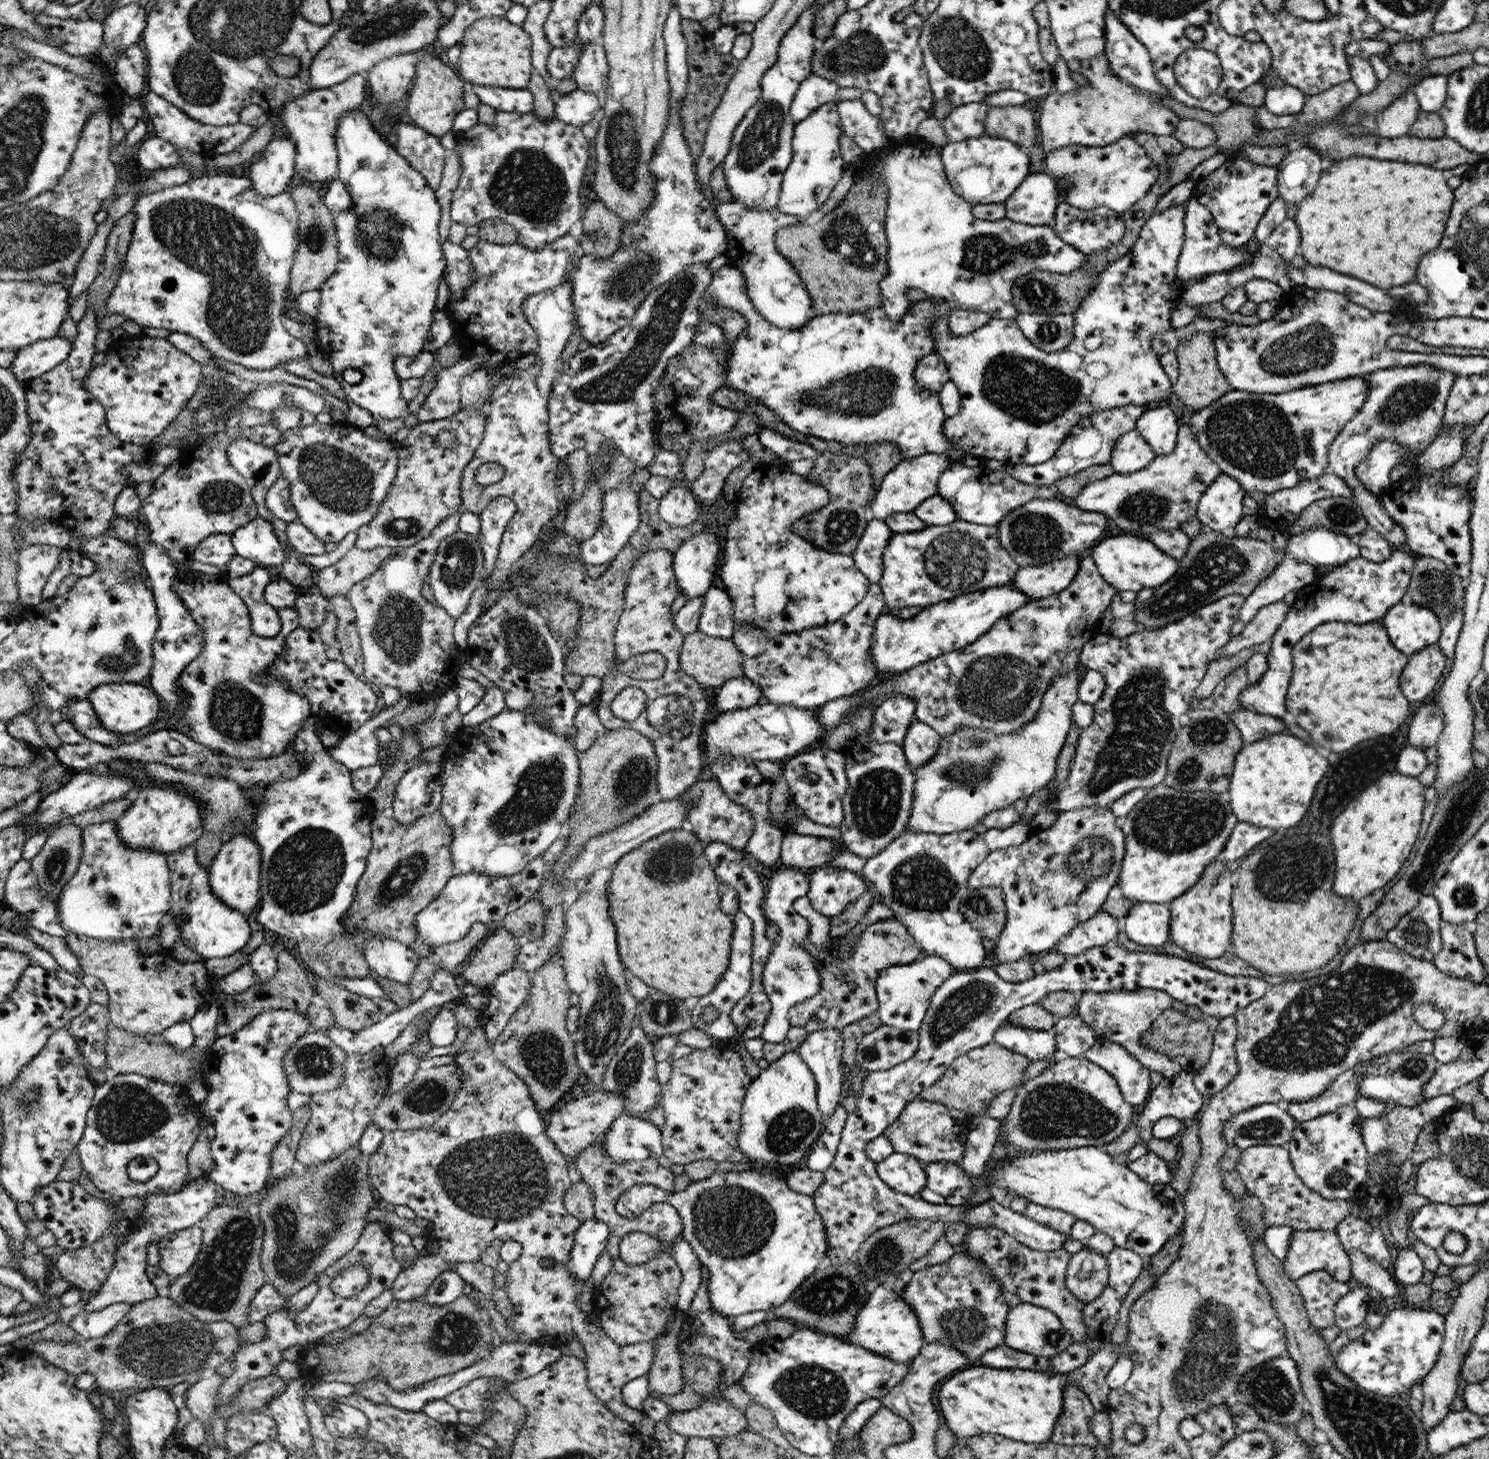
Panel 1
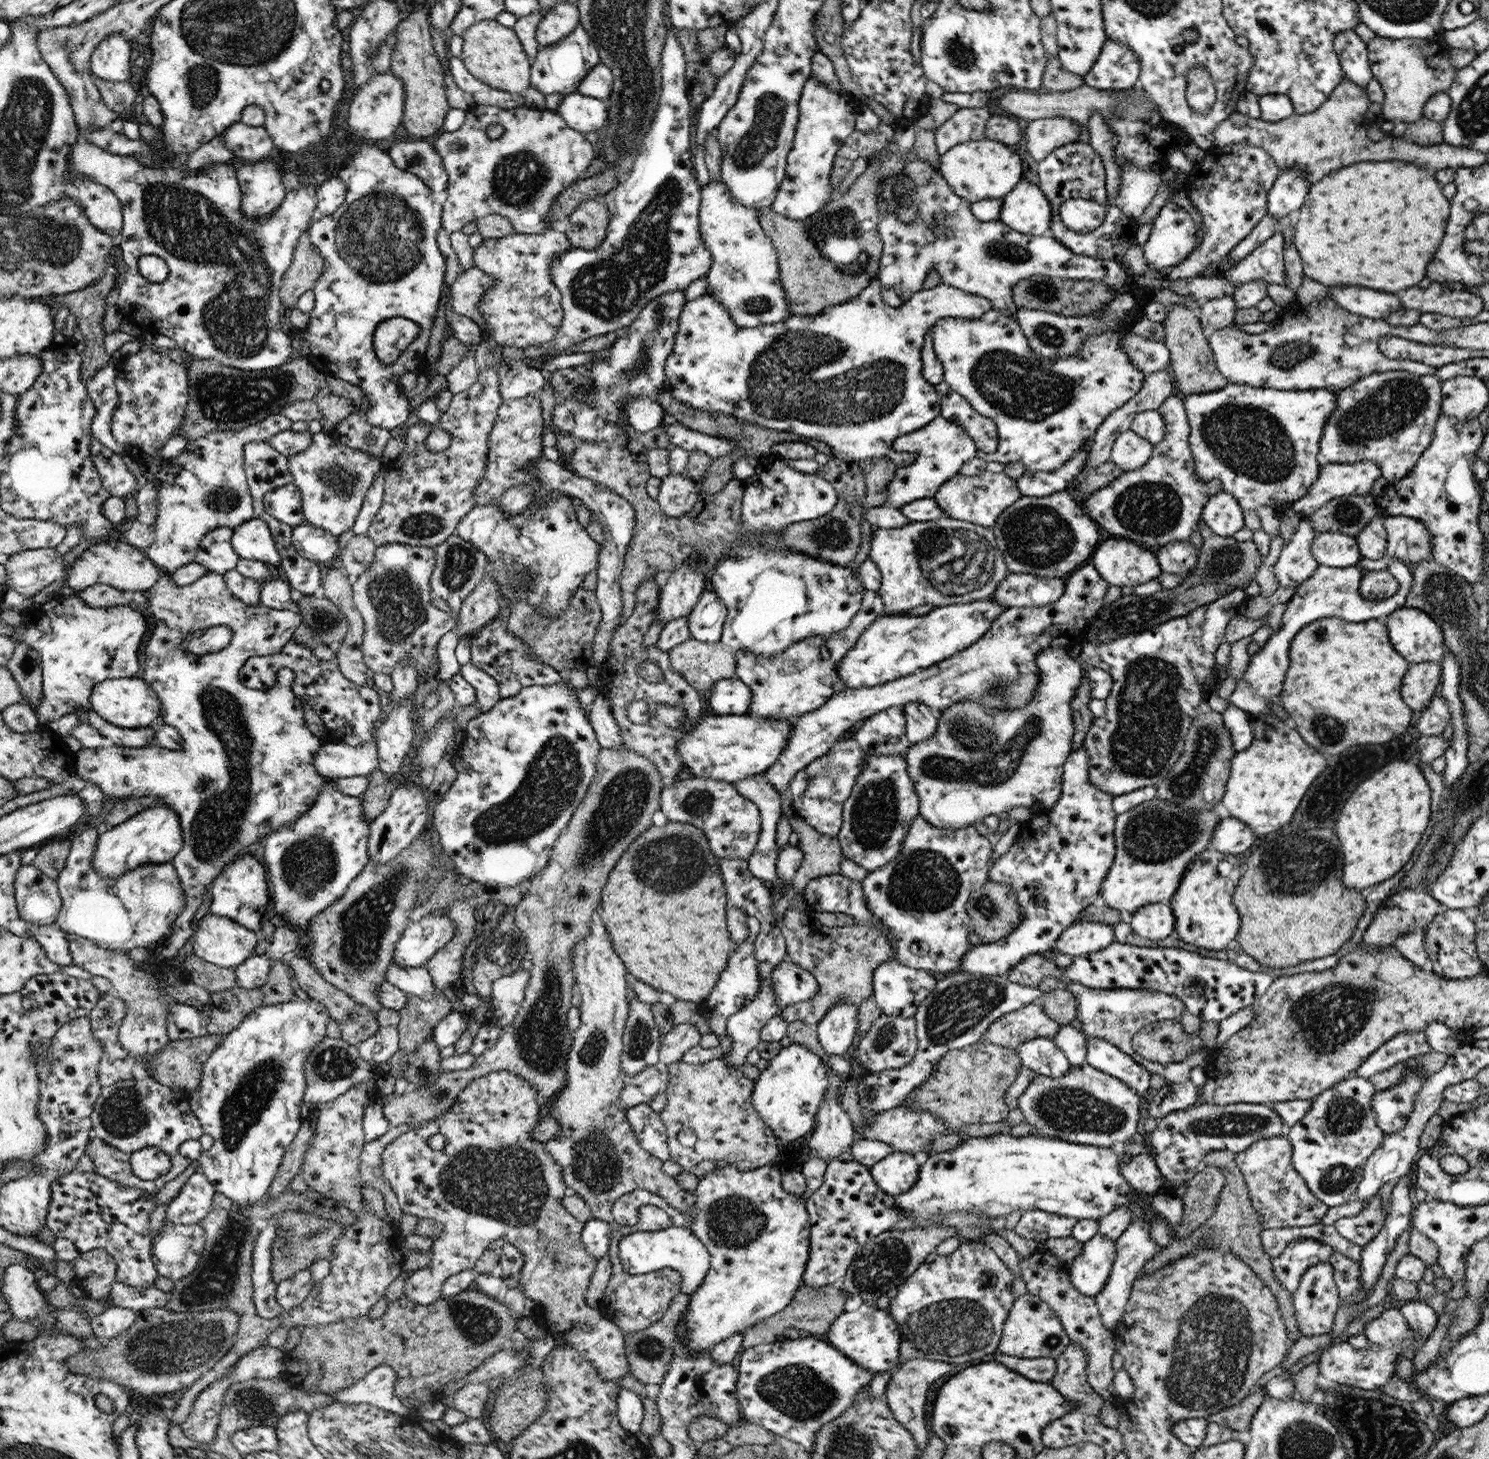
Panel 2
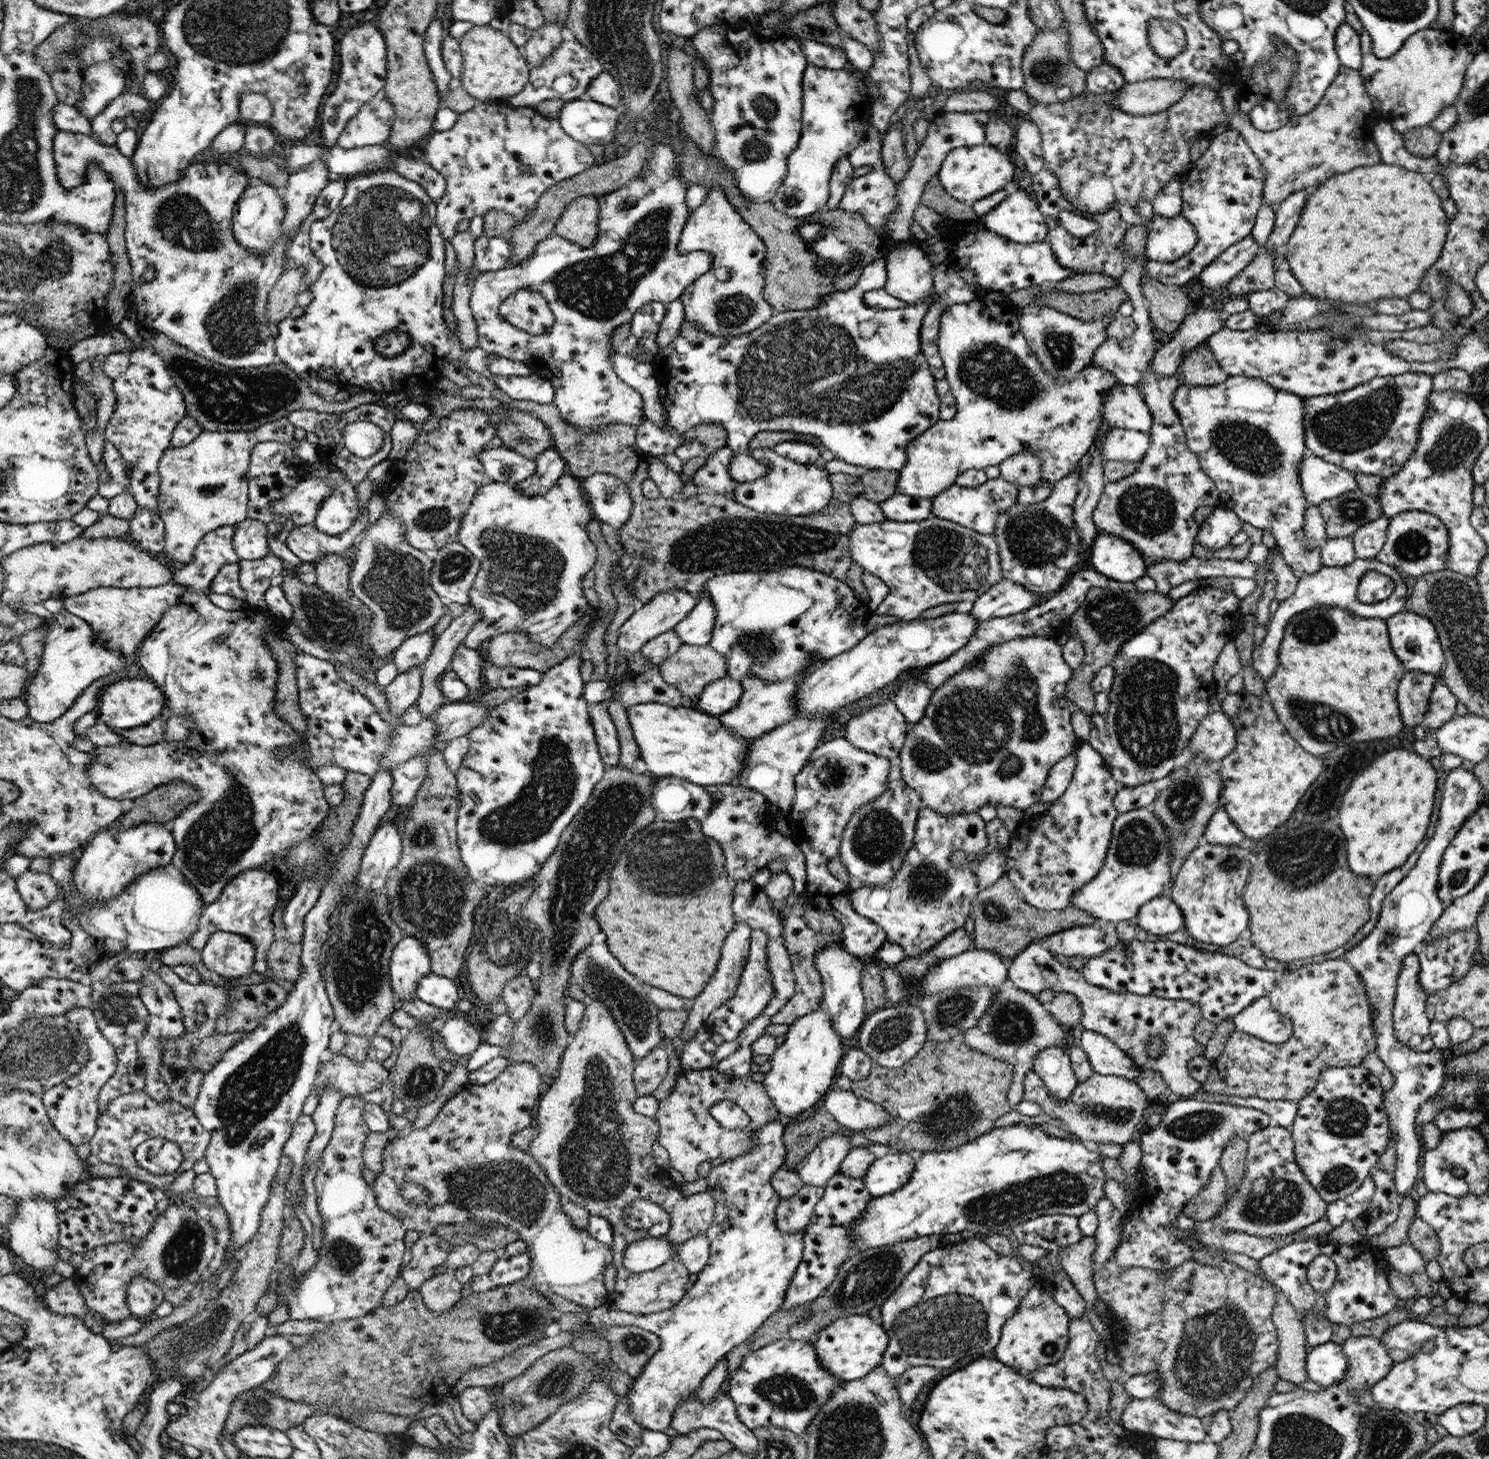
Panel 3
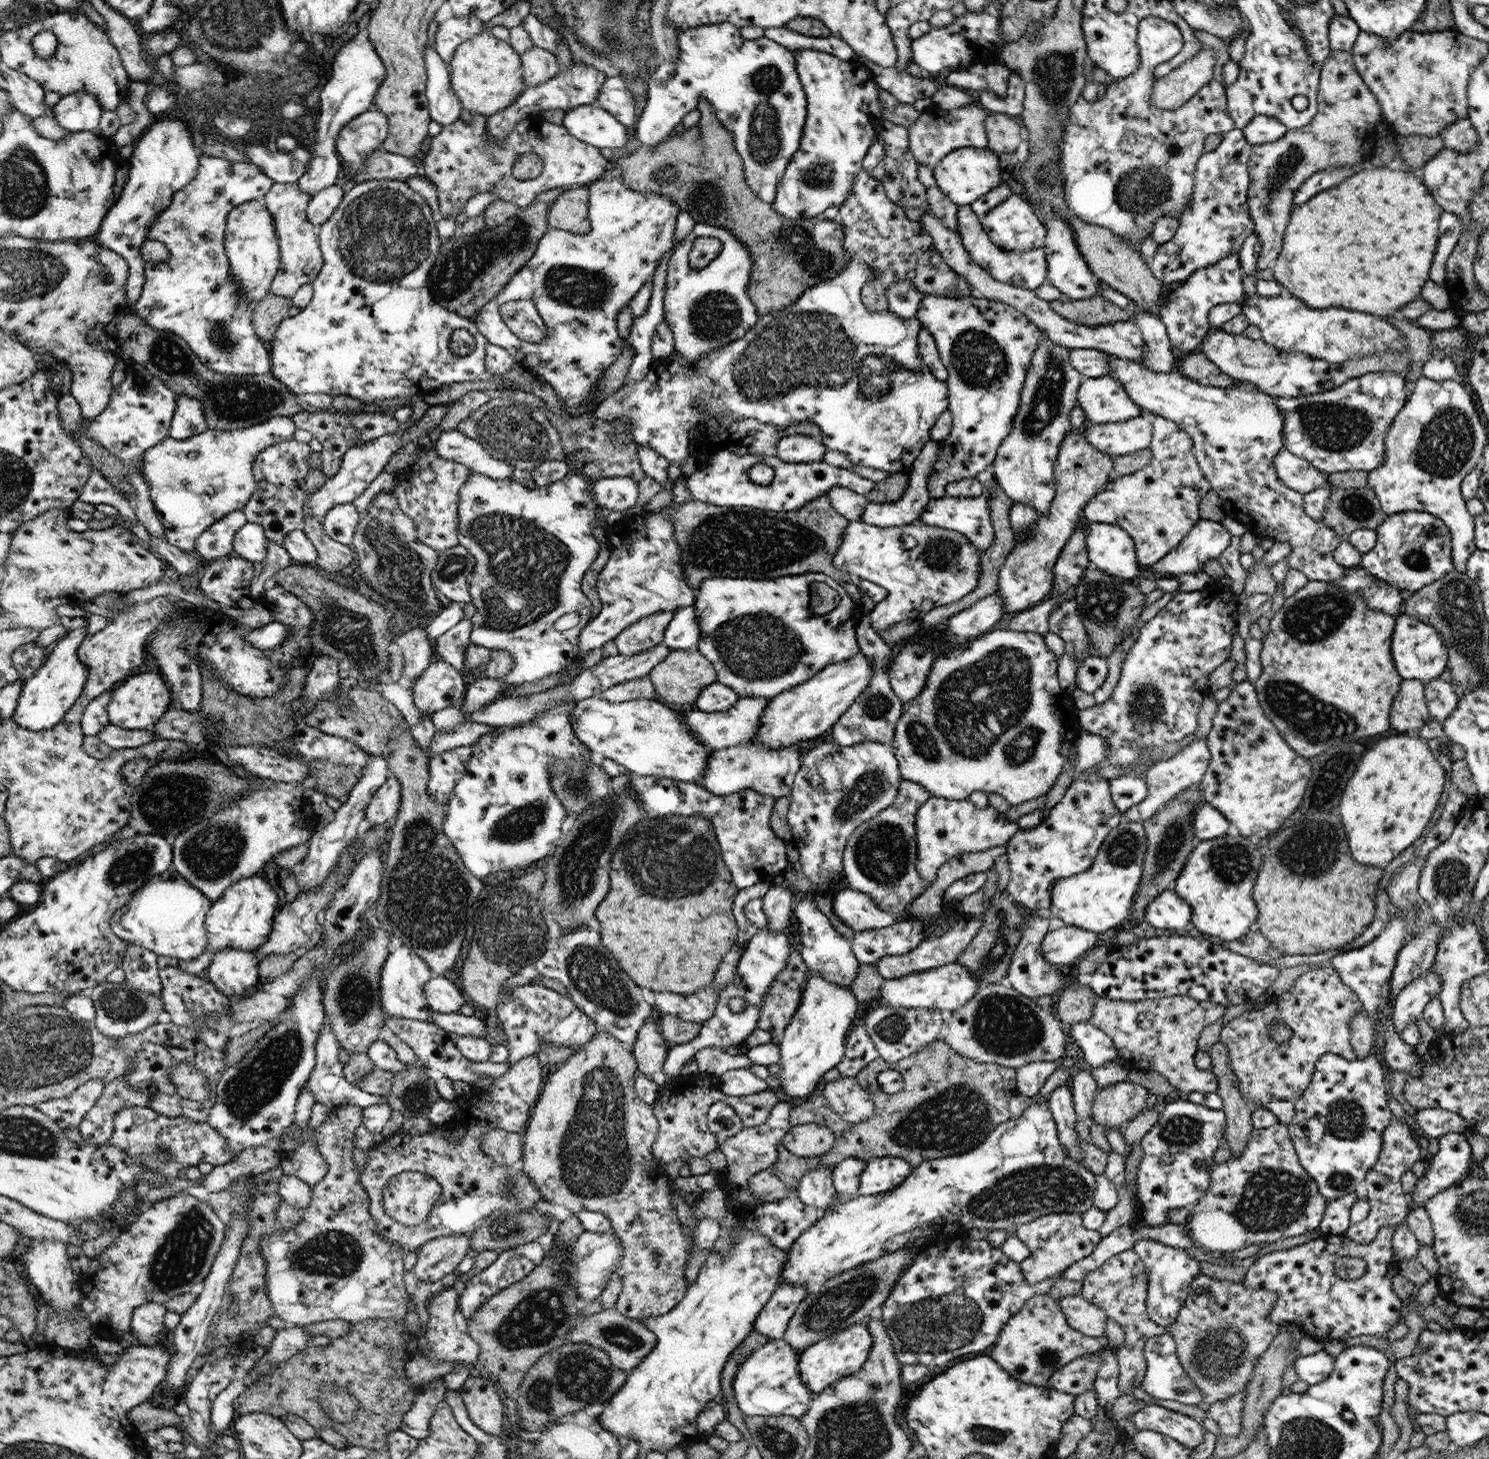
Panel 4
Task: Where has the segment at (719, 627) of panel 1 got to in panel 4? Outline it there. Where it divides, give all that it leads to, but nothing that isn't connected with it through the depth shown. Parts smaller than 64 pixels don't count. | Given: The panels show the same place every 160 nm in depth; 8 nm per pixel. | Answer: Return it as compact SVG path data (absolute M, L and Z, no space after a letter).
M694 605L677 609L677 614L665 632L663 643L675 651L694 648L699 642L700 621L696 616Z

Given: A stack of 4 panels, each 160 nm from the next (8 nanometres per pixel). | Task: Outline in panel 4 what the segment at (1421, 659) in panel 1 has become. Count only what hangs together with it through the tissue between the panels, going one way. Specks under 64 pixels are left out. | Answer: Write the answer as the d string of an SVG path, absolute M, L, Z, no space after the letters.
M1403 680L1400 692L1394 698L1390 724L1400 733L1416 732L1431 719L1425 698L1425 682Z

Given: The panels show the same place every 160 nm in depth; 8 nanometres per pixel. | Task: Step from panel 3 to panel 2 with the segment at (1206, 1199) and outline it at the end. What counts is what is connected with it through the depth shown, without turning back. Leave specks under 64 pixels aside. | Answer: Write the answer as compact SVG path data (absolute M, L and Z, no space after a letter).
M1205 1166L1188 1182L1181 1193L1183 1219L1182 1224L1175 1228L1178 1232L1176 1239L1187 1237L1215 1213L1225 1182L1222 1170Z

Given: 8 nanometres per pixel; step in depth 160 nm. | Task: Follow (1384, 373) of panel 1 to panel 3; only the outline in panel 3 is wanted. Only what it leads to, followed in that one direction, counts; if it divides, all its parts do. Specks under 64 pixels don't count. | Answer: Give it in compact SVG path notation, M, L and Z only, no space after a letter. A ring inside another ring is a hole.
M1407 372L1398 376L1376 377L1344 392L1305 398L1303 427L1308 453L1354 473L1382 478L1393 475L1402 468L1416 448L1419 424L1432 391L1433 380L1430 375ZM1406 511L1390 518L1386 542L1376 560L1390 565L1410 582L1427 573L1445 570L1446 551L1449 546L1448 529L1437 517L1420 511Z

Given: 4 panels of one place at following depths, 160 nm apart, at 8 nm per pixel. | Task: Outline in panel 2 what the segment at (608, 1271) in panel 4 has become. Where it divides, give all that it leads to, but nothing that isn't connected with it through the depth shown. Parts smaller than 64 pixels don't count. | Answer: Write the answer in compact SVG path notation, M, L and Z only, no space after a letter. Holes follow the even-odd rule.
M507 1073L482 1076L482 1078L470 1082L470 1084L458 1094L456 1102L450 1106L446 1114L417 1126L412 1130L407 1130L384 1149L381 1156L383 1160L382 1174L386 1182L388 1182L388 1185L392 1187L396 1193L401 1211L406 1214L414 1214L414 1216L418 1218L433 1218L438 1223L441 1222L444 1225L444 1231L433 1241L430 1264L427 1267L409 1273L408 1280L405 1284L404 1298L408 1298L410 1302L417 1302L420 1305L436 1302L441 1298L442 1287L447 1278L462 1272L462 1270L474 1270L476 1260L482 1256L482 1252L487 1249L488 1244L494 1242L494 1240L503 1238L506 1243L510 1243L521 1252L523 1265L517 1275L520 1283L519 1288L525 1293L526 1297L534 1302L534 1313L538 1324L542 1324L546 1329L548 1325L551 1324L552 1330L548 1333L549 1335L559 1341L568 1342L572 1348L581 1352L598 1369L598 1372L605 1381L612 1381L620 1385L619 1378L630 1372L628 1356L625 1355L624 1333L617 1327L617 1324L610 1323L610 1320L606 1318L604 1314L600 1313L598 1308L593 1308L588 1304L589 1282L593 1276L594 1269L597 1267L598 1260L589 1255L582 1240L582 1231L585 1230L586 1221L579 1221L577 1217L574 1217L564 1207L564 1198L565 1195L569 1193L569 1189L565 1182L562 1166L549 1155L544 1142L534 1139L533 1132L537 1128L538 1120L540 1120L540 1110L538 1110L536 1096L539 1096L537 1089L530 1085L528 1080L524 1080L524 1078L520 1076ZM434 1134L442 1134L442 1136L444 1136L445 1145L442 1150L433 1150L427 1145L427 1139L434 1136Z

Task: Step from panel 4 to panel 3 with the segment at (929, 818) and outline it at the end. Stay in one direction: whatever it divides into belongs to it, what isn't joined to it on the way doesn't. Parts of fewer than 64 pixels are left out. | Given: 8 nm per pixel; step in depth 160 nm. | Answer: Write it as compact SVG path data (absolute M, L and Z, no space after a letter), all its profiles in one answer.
M923 806L916 821L913 847L907 852L901 869L895 872L889 883L863 886L849 891L848 898L852 902L852 908L880 926L888 935L887 940L901 946L906 957L914 958L924 955L948 934L962 929L966 918L971 914L973 899L979 891L977 875L972 868L954 867L951 863L951 856L957 851L962 851L967 855L979 855L979 852L988 844L986 823L977 812L941 815L930 807Z

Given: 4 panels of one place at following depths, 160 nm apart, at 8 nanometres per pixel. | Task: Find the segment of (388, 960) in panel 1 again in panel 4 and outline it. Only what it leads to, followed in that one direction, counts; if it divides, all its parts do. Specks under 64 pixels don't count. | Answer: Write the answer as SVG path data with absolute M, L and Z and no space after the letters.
M434 975L434 977L425 984L425 997L431 1010L445 1012L446 1014L450 1014L451 1012L458 1013L461 1010L461 1006L468 1002L468 998L464 992L460 988L457 988L454 982L442 975Z

